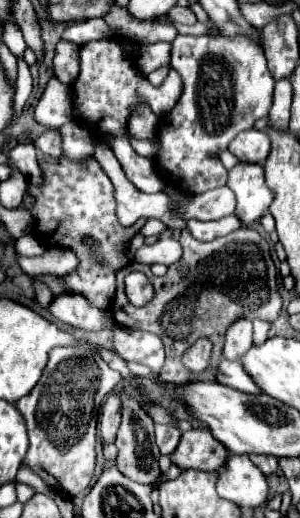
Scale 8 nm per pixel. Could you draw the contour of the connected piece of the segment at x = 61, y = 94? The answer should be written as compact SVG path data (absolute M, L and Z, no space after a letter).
M53 77L35 107L35 119L49 129L59 129L71 121L71 109L73 97L69 85L63 85L57 77Z

